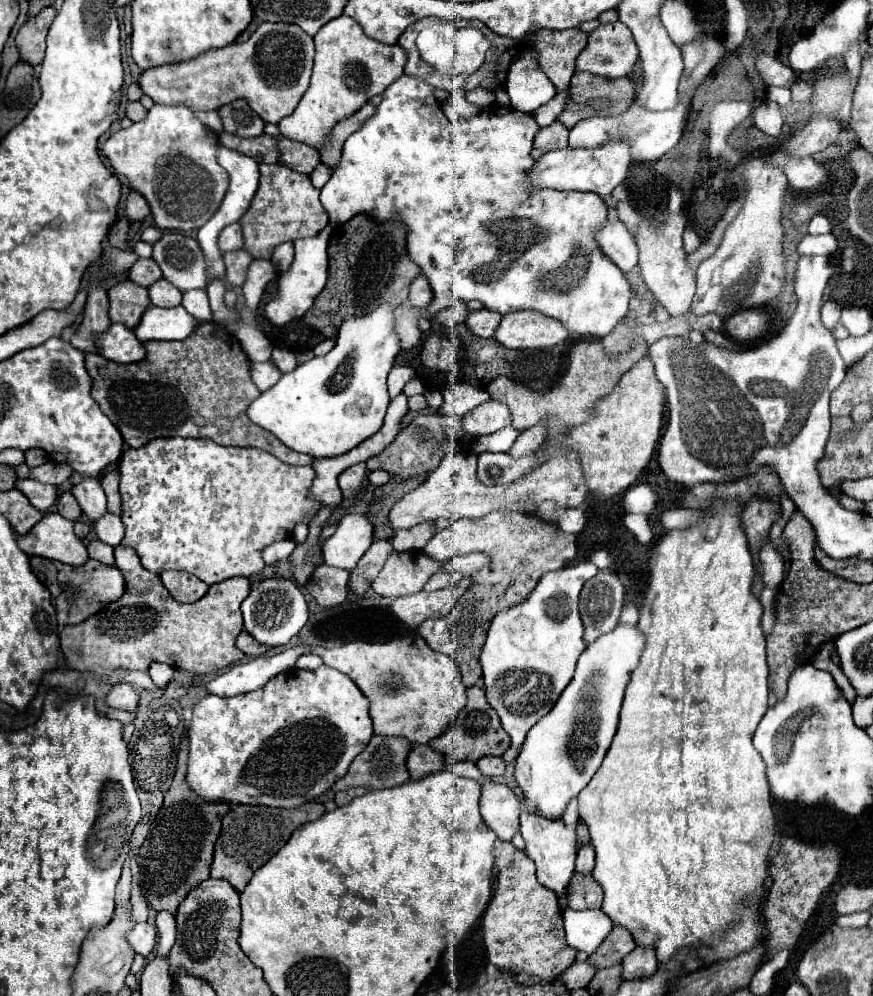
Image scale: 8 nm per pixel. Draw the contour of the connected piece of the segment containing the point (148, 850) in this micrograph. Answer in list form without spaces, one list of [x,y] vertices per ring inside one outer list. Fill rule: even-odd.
[[[186,739],[178,751],[178,763],[172,777],[172,785],[164,795],[164,803],[152,821],[148,837],[144,839],[136,863],[142,871],[140,889],[150,909],[168,911],[176,915],[178,905],[186,895],[210,877],[210,863],[214,853],[214,843],[220,833],[220,821],[228,813],[228,803],[204,803],[186,783],[186,759],[188,745]]]

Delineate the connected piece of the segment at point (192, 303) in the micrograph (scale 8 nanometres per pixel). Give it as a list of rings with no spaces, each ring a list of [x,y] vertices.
[[[190,289],[182,293],[182,305],[184,309],[198,321],[210,321],[212,313],[210,313],[210,305],[208,305],[208,295],[204,289]]]

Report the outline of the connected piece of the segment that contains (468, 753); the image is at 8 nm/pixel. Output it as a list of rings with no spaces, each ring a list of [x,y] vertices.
[[[474,685],[466,693],[468,693],[468,703],[458,713],[454,723],[450,723],[450,727],[442,735],[438,735],[436,739],[432,739],[428,743],[434,751],[444,755],[448,767],[452,763],[456,763],[456,761],[474,761],[476,763],[484,755],[502,755],[508,749],[508,745],[510,745],[510,737],[502,729],[502,723],[500,723],[496,711],[486,703],[484,687],[482,685]]]

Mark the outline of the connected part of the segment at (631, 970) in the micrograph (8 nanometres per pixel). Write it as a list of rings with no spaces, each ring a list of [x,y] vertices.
[[[636,947],[622,961],[622,979],[650,979],[656,975],[658,961],[652,947]]]

